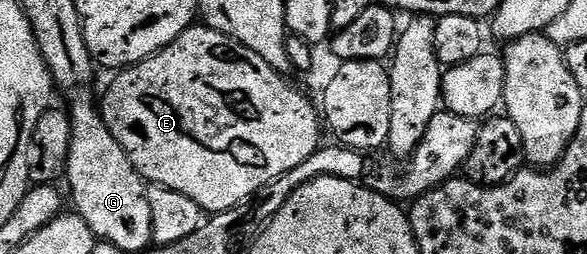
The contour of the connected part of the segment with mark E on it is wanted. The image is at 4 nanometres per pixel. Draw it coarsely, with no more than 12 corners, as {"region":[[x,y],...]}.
{"region":[[189,27],[101,115],[144,181],[227,212],[321,146],[263,56]]}

